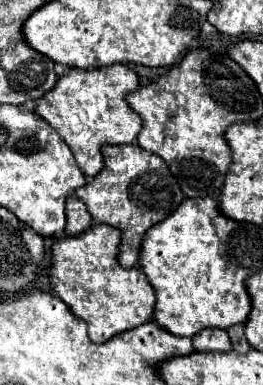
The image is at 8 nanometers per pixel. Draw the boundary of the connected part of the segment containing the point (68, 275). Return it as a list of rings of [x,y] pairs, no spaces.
[[[93,224],[79,236],[67,236],[53,244],[51,284],[55,294],[89,326],[91,342],[103,344],[139,324],[151,322],[155,312],[155,290],[139,268],[123,268],[117,260],[121,230]]]

